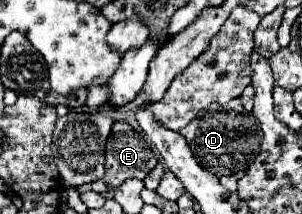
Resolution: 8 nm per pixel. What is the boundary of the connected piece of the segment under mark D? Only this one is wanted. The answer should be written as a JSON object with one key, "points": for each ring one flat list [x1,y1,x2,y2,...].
{"points":[[236,98,228,104,212,104,208,110,202,110,188,126,180,130,186,138,194,158,204,166,208,172,216,176,230,176,244,172,260,154,260,124,252,112,246,112,242,102]]}

